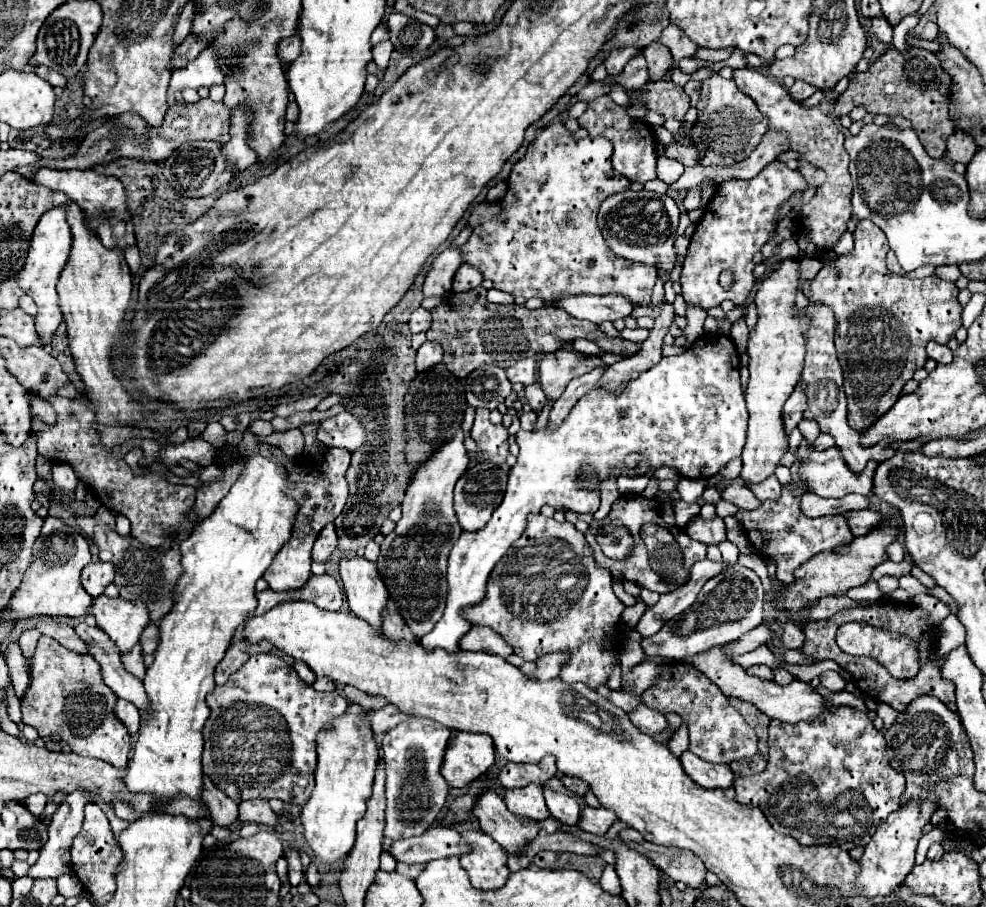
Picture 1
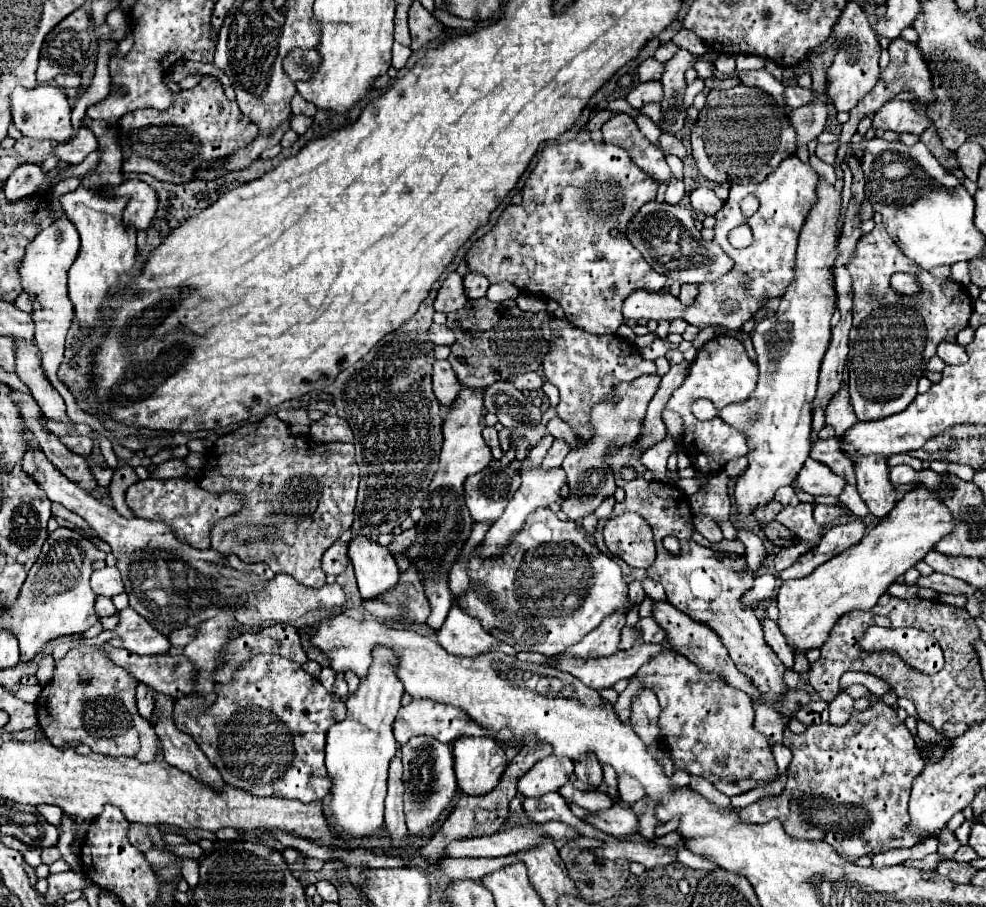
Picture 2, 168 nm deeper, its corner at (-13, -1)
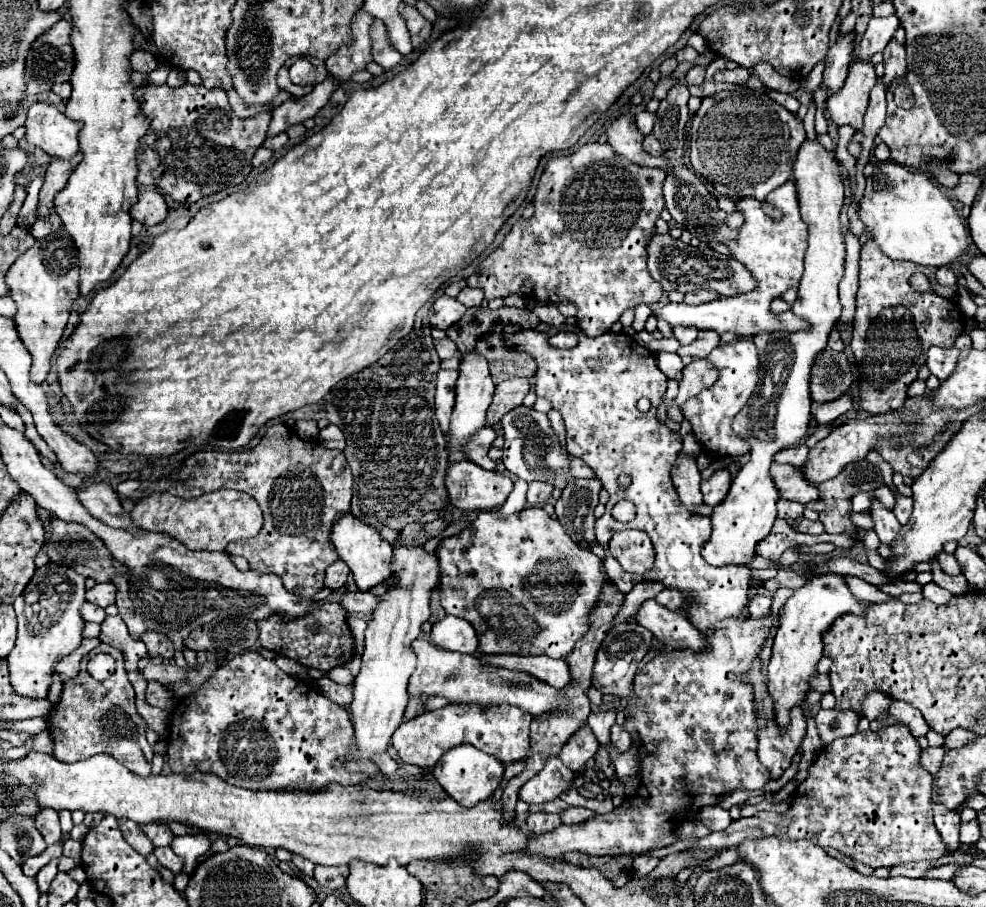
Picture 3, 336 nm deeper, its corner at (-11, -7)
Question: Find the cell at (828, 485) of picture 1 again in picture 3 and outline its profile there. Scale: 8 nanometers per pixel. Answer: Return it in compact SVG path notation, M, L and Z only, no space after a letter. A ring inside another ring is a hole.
M773 463L773 481L777 483L781 497L797 501L801 505L809 505L821 497L819 487L805 477L801 467Z

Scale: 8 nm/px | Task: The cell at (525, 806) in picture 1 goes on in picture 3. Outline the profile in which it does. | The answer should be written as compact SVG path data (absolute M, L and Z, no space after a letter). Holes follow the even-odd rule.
M529 813L527 817L527 827L531 833L547 833L547 831L553 831L555 827L559 827L559 815L553 815L553 813Z

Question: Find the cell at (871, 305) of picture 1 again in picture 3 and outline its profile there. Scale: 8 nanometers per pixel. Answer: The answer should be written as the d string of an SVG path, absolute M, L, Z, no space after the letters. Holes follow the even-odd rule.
M867 239L863 243L851 339L851 351L859 363L859 411L883 415L901 409L907 399L909 385L917 379L921 365L925 365L929 347L953 347L955 339L965 331L965 317L959 303L945 299L935 291L915 291L909 285L909 277L913 273L925 273L933 287L937 285L933 267L893 261L883 255L875 239Z

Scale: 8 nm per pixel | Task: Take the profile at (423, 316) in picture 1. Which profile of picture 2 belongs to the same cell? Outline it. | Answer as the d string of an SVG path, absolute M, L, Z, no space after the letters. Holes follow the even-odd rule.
M431 325L429 339L435 345L453 345L455 343L455 333L451 329L447 329L445 325Z

